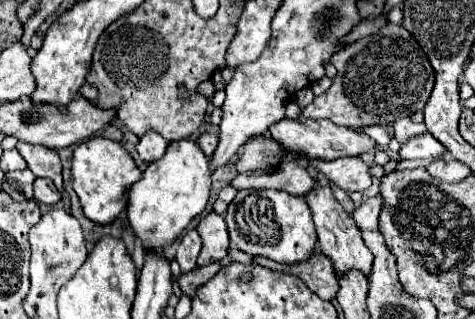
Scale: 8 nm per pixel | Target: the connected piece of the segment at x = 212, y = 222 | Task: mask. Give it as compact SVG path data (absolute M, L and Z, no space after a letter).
M210 211L198 225L198 233L204 241L202 253L198 257L196 265L208 265L214 263L218 259L222 259L228 253L228 229L226 229L226 221L224 215Z

